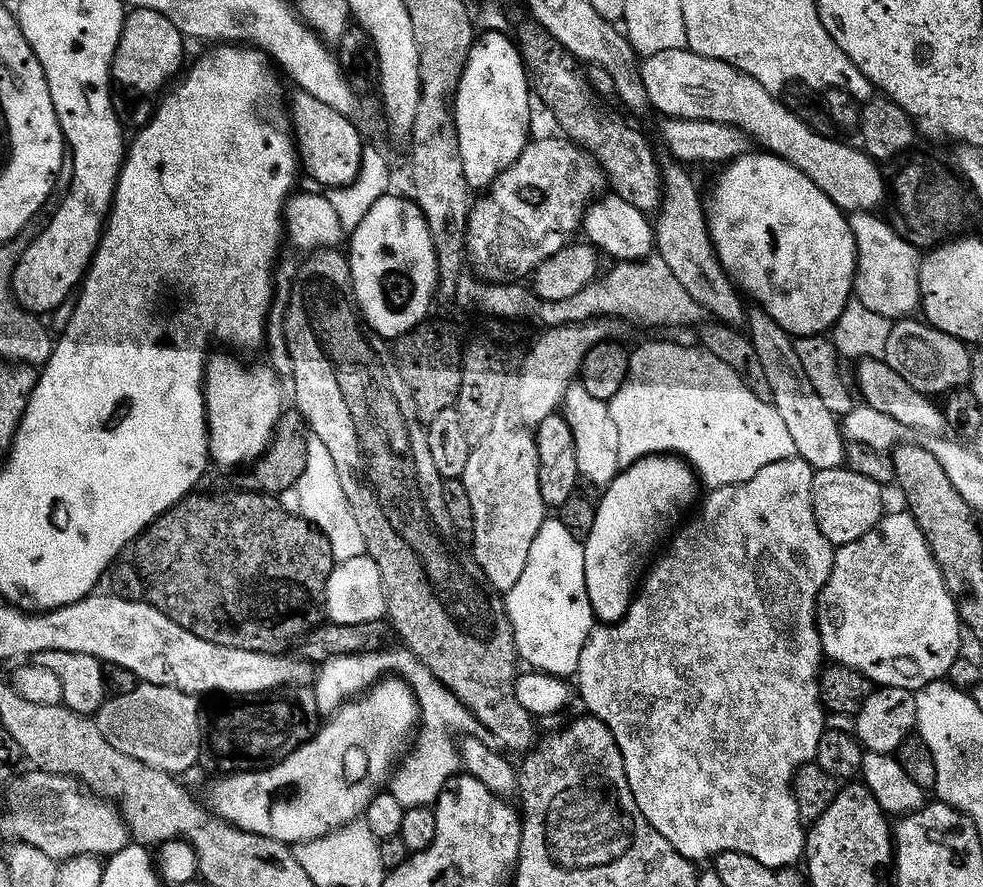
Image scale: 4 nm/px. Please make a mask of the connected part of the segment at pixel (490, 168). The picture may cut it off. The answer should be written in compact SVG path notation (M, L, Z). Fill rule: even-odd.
M481 31L473 39L456 87L454 115L458 154L462 158L462 174L472 190L483 190L492 184L494 178L522 154L530 139L530 77L517 45L513 41L511 44L506 36L503 31Z

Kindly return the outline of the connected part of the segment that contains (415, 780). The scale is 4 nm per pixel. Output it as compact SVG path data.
M443 694L437 698L434 704L434 712L430 713L428 718L423 719L424 736L417 746L416 750L407 758L404 768L400 767L395 771L394 780L402 784L402 790L400 790L401 803L404 807L413 808L418 805L433 805L437 797L440 796L441 790L445 787L448 781L459 771L461 767L461 758L456 740L452 738L452 728L459 734L477 735L481 731L480 724L477 723L475 716L472 712L469 712L463 704L460 703L455 697L448 694Z

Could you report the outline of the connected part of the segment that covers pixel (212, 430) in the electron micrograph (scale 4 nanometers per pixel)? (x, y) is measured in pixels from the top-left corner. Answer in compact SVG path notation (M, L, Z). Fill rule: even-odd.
M224 352L209 355L204 366L204 415L208 422L208 454L213 465L236 470L263 455L286 408L286 388L280 384L283 384L281 377L267 363L243 364Z

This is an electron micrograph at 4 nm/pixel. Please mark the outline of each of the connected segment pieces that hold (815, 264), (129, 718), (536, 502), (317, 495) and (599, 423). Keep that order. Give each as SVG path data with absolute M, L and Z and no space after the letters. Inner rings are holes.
M749 150L743 156L727 161L717 172L720 173L716 176L712 197L706 200L706 219L708 221L708 237L712 239L712 246L716 250L716 256L724 271L728 273L733 284L747 299L749 296L748 300L753 305L759 305L762 311L765 311L782 330L793 337L803 338L827 333L842 314L842 310L847 306L854 292L852 279L856 277L856 243L848 225L848 216L837 204L830 202L830 198L826 198L826 194L822 194L822 190L818 190L818 186L814 186L814 182L810 182L810 178L806 178L806 174L802 174L802 170L790 166L790 162L773 156L770 152Z
M140 682L130 693L112 694L94 713L102 737L126 755L146 754L159 770L181 774L196 764L202 752L200 704L195 695L170 686Z
M504 418L497 419L486 438L471 447L462 477L466 494L470 494L470 506L474 509L470 555L488 579L488 585L500 594L507 594L514 582L518 582L522 569L526 567L526 554L530 554L530 542L534 542L534 534L540 532L542 522L546 519L546 506L540 493L540 455L536 441L527 427L513 424L507 424Z
M314 435L308 437L306 468L297 478L295 494L297 504L295 507L299 515L309 520L330 542L333 561L339 562L365 555L362 530L358 530L358 522L354 519L350 504L346 502L346 494L342 494L342 482L338 482L338 470L330 459L326 446L322 446L322 438Z
M579 382L569 384L564 394L562 415L574 444L574 458L581 477L592 484L607 486L620 471L618 462L618 430L605 401L593 398Z

